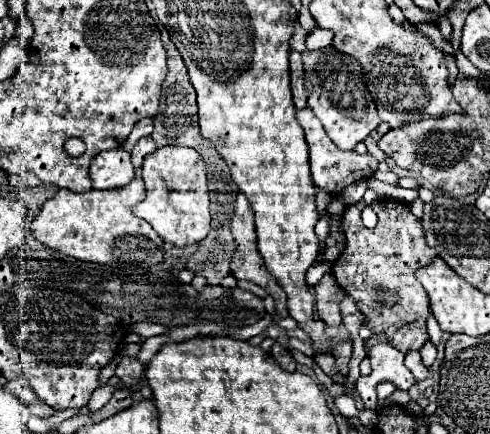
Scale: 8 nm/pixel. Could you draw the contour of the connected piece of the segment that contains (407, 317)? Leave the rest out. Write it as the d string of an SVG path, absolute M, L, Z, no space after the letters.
M396 200L374 202L372 210L378 216L378 224L372 230L368 230L360 218L364 202L346 206L342 216L346 248L332 264L332 274L344 292L356 300L360 312L364 314L366 326L372 330L372 336L386 336L396 350L406 354L410 350L420 350L428 342L426 320L430 306L426 290L414 278L414 272L422 266L428 266L436 254L426 246L422 238L422 226L416 216L406 204L402 204L404 202Z

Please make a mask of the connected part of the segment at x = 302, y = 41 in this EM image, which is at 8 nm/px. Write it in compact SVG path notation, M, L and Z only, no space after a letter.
M296 22L296 32L294 32L294 38L292 38L292 48L296 52L304 52L306 50L306 34L302 30L302 26Z

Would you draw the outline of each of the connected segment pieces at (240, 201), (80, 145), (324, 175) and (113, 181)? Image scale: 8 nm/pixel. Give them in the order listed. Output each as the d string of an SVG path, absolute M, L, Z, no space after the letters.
M244 194L236 198L236 212L232 218L232 234L236 240L236 252L232 256L232 274L238 280L252 280L262 286L268 294L276 296L276 310L280 316L288 316L286 292L274 276L268 274L264 260L258 252L256 230L254 230L254 212Z
M68 138L66 144L64 144L64 152L68 156L82 156L84 154L84 142L80 138Z
M302 108L296 112L296 118L300 122L300 126L304 128L306 134L306 142L310 148L310 172L312 172L312 182L316 188L328 192L330 196L338 196L342 194L342 190L358 180L370 178L376 168L378 168L378 160L370 154L356 154L356 152L342 152L338 146L334 146L334 142L326 136L322 122L314 116L314 112L310 108Z
M114 148L94 156L94 162L90 164L90 178L96 190L114 190L126 186L134 178L130 152L124 148Z

